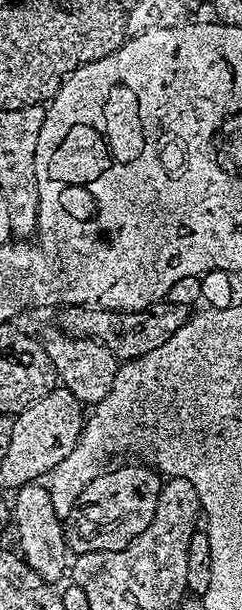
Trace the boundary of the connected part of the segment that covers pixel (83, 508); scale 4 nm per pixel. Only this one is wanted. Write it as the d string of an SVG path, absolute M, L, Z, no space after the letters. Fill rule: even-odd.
M124 465L121 469L109 468L97 475L78 495L76 506L62 521L64 543L71 552L73 549L73 554L118 551L125 549L134 538L142 535L142 531L152 522L162 488L161 474L155 468L147 468L138 465Z

